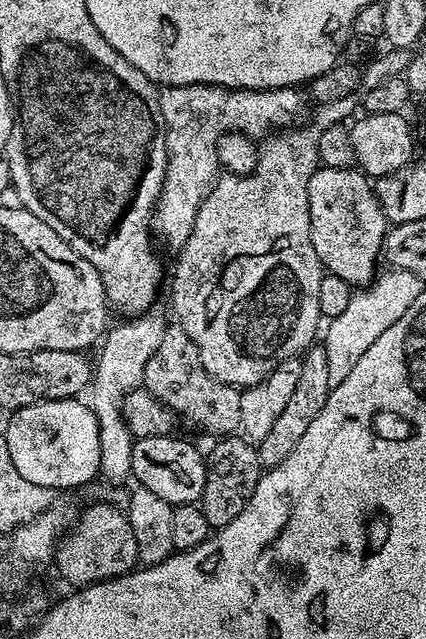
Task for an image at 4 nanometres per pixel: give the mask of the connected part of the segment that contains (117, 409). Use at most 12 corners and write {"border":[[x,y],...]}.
{"border":[[155,312],[114,323],[93,362],[99,468],[130,475],[123,401],[168,323]]}

